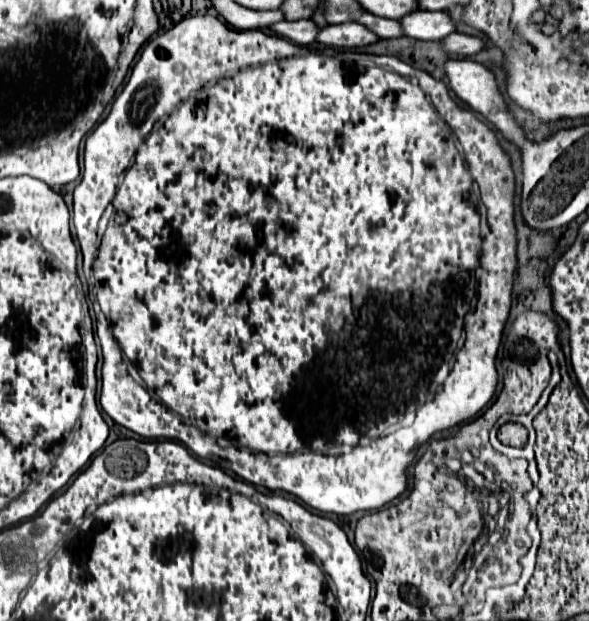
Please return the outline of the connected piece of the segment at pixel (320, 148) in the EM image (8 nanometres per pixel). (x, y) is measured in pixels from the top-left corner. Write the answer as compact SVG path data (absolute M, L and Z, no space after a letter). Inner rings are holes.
M191 16L191 18L185 18L185 20L181 20L181 22L179 22L179 24L177 24L177 26L173 26L173 28L171 28L171 30L167 30L167 32L163 32L163 34L159 34L159 36L157 36L157 38L153 38L153 40L151 40L151 42L149 42L149 44L147 44L147 46L145 46L145 48L143 48L143 52L141 52L141 56L139 56L139 60L137 60L137 64L135 64L135 66L133 66L133 70L131 70L131 76L129 76L129 80L127 80L127 84L125 84L125 88L123 88L123 92L121 92L121 94L119 94L119 96L117 96L117 98L115 98L115 102L113 102L113 106L111 106L111 112L109 112L109 116L107 116L107 118L105 118L105 120L103 120L103 122L101 122L101 124L99 124L99 126L97 126L97 128L95 128L95 130L93 130L93 132L91 132L91 134L89 134L89 136L87 136L87 140L85 140L85 166L83 166L83 178L81 178L81 182L79 182L79 184L77 184L77 186L75 186L75 192L73 192L73 224L75 224L75 230L77 230L77 240L79 240L79 244L80 244L80 245L81 245L81 247L80 247L80 248L81 248L81 252L82 252L82 255L83 255L83 270L84 270L84 273L85 273L85 275L86 275L86 276L87 276L87 278L90 278L90 277L91 277L91 276L92 276L92 271L93 271L93 274L95 274L95 278L97 278L97 302L99 302L99 306L101 306L101 310L103 310L103 312L99 312L99 310L97 310L97 312L95 312L95 316L97 316L97 336L99 336L99 342L101 342L101 350L102 350L102 354L103 354L103 367L102 367L102 368L101 368L101 382L103 382L103 388L101 388L101 396L99 396L99 402L101 402L101 408L103 408L103 410L105 410L105 412L107 412L107 414L109 414L109 416L111 416L111 418L113 418L113 420L115 420L115 422L117 422L117 424L121 424L121 426L125 426L125 428L129 428L129 430L133 430L133 432L135 432L135 434L139 434L139 436L143 436L143 438L167 438L167 440L177 440L177 442L181 442L181 444L185 444L185 446L187 446L187 448L189 448L189 450L191 450L191 452L193 452L193 454L195 454L195 456L199 456L199 458L205 458L205 460L211 460L211 462L215 462L215 464L219 464L219 466L221 466L221 468L227 468L227 470L231 470L231 472L233 472L233 474L237 474L237 476L239 476L239 478L243 478L243 480L245 480L245 482L251 482L251 484L255 484L255 486L265 486L265 488L269 488L269 490L283 490L283 492L289 492L289 494L293 494L293 496L297 496L297 498L298 498L298 499L299 499L299 500L301 500L301 502L305 502L305 504L307 504L307 506L309 506L309 507L311 507L311 508L313 508L313 509L315 509L315 510L319 510L319 512L325 512L325 514L353 514L353 512L359 512L359 510L377 510L377 508L381 508L381 506L385 506L385 504L387 504L387 502L391 502L391 500L393 500L393 498L397 498L397 496L399 496L399 494L403 494L403 492L405 492L405 486L407 486L407 478L405 478L405 470L407 470L407 466L409 466L409 464L411 464L411 462L413 462L413 456L415 456L415 452L417 452L417 448L419 448L419 446L421 446L421 444L423 444L423 442L427 442L427 440L429 440L429 438L431 438L431 436L433 436L433 434L435 434L435 432L441 432L441 430L447 430L447 428L451 428L451 426L455 426L455 424L459 424L459 422L463 422L463 420L465 420L465 418L469 418L469 416L475 416L475 414L477 414L477 410L481 410L481 408L483 408L483 406L485 406L485 404L487 404L487 400L489 400L489 398L491 398L491 396L493 396L493 392L495 392L495 386L497 386L497 370L495 370L495 356L497 356L497 348L499 348L499 342L501 342L501 334L503 334L503 326L505 326L505 320L507 320L507 314L509 314L509 308L511 308L511 288L513 288L513 274L515 274L515 264L517 264L517 256L515 256L515 248L517 248L517 238L515 238L515 224L513 224L513 190L515 190L515 178L513 178L513 170L511 170L511 162L509 162L509 156L507 156L507 154L505 154L505 152L503 152L503 150L501 150L501 146L499 146L499 142L497 142L497 138L495 138L495 134L493 134L493 132L491 132L491 130L489 130L489 128L487 128L487 126L485 126L485 124L483 124L483 122L481 122L481 120L479 120L479 118L475 118L475 114L473 114L473 112L471 112L471 110L465 110L465 108L461 108L461 106L457 106L457 104L455 104L455 100L454 100L454 98L453 98L453 96L452 96L452 95L451 95L451 96L450 96L450 92L449 92L449 88L448 88L448 86L447 86L447 85L446 85L446 84L445 84L445 83L444 83L444 82L441 82L441 80L435 80L435 78L431 78L431 76L429 76L429 74L427 74L427 72L425 72L425 71L422 71L422 70L418 70L418 69L415 69L415 68L413 68L413 67L412 67L412 66L411 66L411 65L409 65L409 64L407 64L407 63L405 63L405 62L403 62L403 61L402 61L402 60L400 60L400 59L399 59L399 58L397 58L397 57L395 57L395 56L389 56L389 55L381 55L381 63L380 63L380 57L379 57L379 56L376 56L376 55L369 55L369 54L357 54L357 52L349 52L349 58L347 58L347 54L345 54L345 52L337 52L337 56L335 56L335 54L333 54L333 56L325 56L325 54L305 54L305 56L297 56L297 46L295 46L295 44L291 44L291 42L289 42L289 40L285 40L285 38L283 38L283 37L279 37L279 36L276 36L276 35L271 35L271 34L266 34L266 33L265 33L265 32L261 32L261 30L233 30L233 28L229 28L229 26L227 26L227 24L225 24L225 22L221 22L221 20L219 20L219 18L215 18L215 16ZM411 77L415 77L415 78L417 78L417 80L419 80L419 86L417 86L417 84L411 84L411 82L409 82L409 78L411 78ZM457 140L459 140L459 144L461 144L461 146L463 146L463 154L465 154L465 160L467 160L467 166L469 166L469 170L467 170L467 168L465 168L465 164L463 164L463 160L461 160L461 156L459 156L459 152L457 152ZM121 174L125 174L125 178L123 178L123 182L121 182L121 185L120 185L120 187L119 187L119 188L118 188L118 189L119 189L119 190L117 190L117 182L119 182L119 176L121 176ZM473 180L475 180L475 182L477 182L477 184L479 184L479 190L481 190L481 200L483 200L483 204L485 204L485 208L487 208L487 224L489 224L489 230L491 230L491 234L489 234L489 236L487 236L487 238L485 238L485 240L483 240L483 248L481 248L481 236L479 236L479 222L481 222L481 216L479 216L479 208L477 208L477 206L479 206L479 196L477 196L477 194L475 194L475 192L473 192ZM113 196L115 196L115 202L113 202L113 204L115 204L115 212L113 212L113 216L111 216L111 224L109 224L109 226L107 226L107 230L105 230L105 236L103 236L103 240L101 240L101 246L99 246L99 262L95 262L95 266L93 266L93 263L94 263L94 256L95 256L95 253L96 253L96 252L97 252L97 222L99 222L99 218L101 218L101 214L103 214L103 212L105 212L105 209L106 209L106 208L107 208L107 204L109 204L109 202L111 202L111 200L113 200ZM475 294L477 294L477 304L475 304L475 308L473 308L473 310L469 310L469 308L471 308L471 302L473 302L473 298L475 298ZM463 318L465 318L465 334L467 334L467 338L465 338L465 344L463 344L463 348L461 348L461 350L459 350L459 352L458 352L458 353L456 353L456 356L455 356L455 363L454 363L454 365L453 365L453 368L452 368L452 370L451 370L451 371L450 371L450 373L449 373L449 376L447 376L447 380L445 380L445 382L443 382L443 385L442 385L442 386L441 386L441 388L438 388L438 389L437 389L437 391L436 391L436 392L437 392L437 396L433 396L433 398L429 398L429 400L427 400L427 394L429 394L429 390L431 390L431 388L433 388L433 386L435 386L435 384L433 384L433 382L435 382L435 374L437 374L437 364L435 364L435 358L437 358L437 348L439 348L439 342L459 342L459 336L461 336L461 328L463 328ZM123 354L125 354L125 356L127 356L127 358L129 358L129 362L131 362L131 364L133 364L133 366L135 366L135 368L137 368L137 372L139 372L139 376L141 376L141 380L143 380L143 382L145 382L145 386L147 386L147 388L149 388L149 390L153 390L153 392L155 392L155 396L157 396L157 400L153 400L153 398L151 398L151 394L149 394L149 392L147 392L147 388L145 388L145 386L143 386L143 384L139 384L139 382L137 382L137 380L135 380L135 378L133 378L133 376L131 376L131 374L129 374L129 366L127 366L127 360L125 360L125 356L123 356ZM409 406L415 406L415 418L413 418L413 424L411 424L411 426L401 426L401 422L403 422L403 416L405 416L405 412L407 412L407 410L409 410ZM219 436L225 436L225 438L229 438L229 440L233 440L233 442L237 442L237 444L239 444L239 446L245 446L245 448L249 448L249 450L239 450L239 448L237 448L237 446L229 446L229 448L223 448L223 446L219 446L219 444L217 444L217 438L219 438Z

